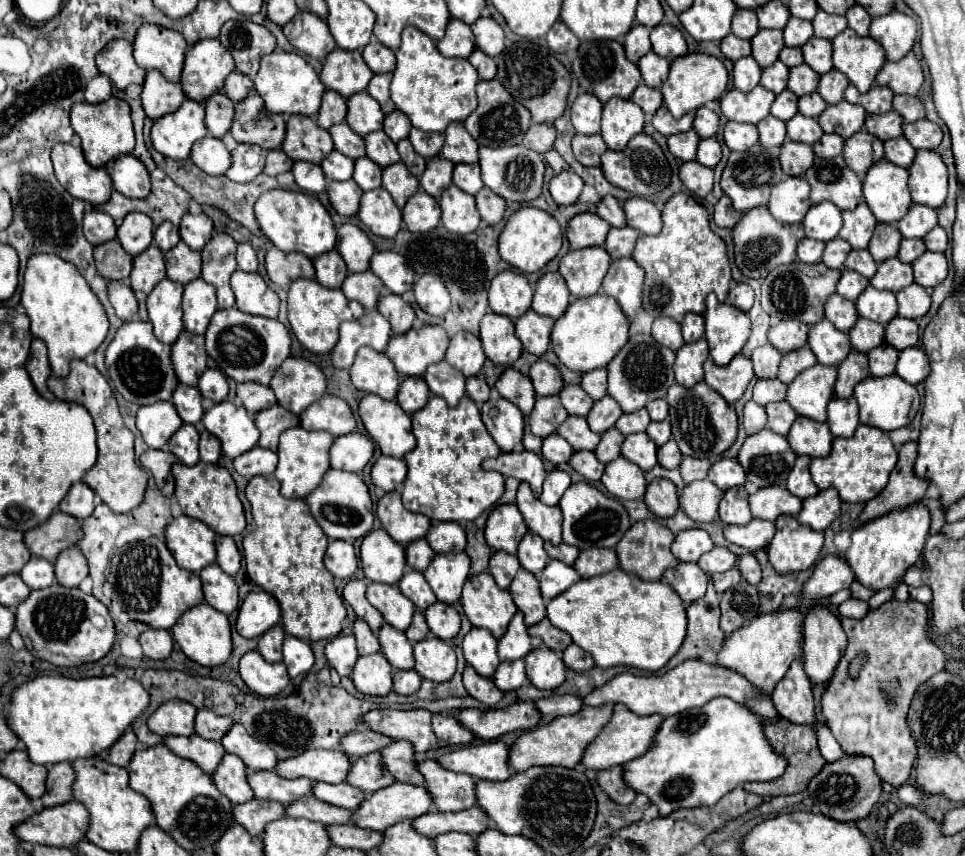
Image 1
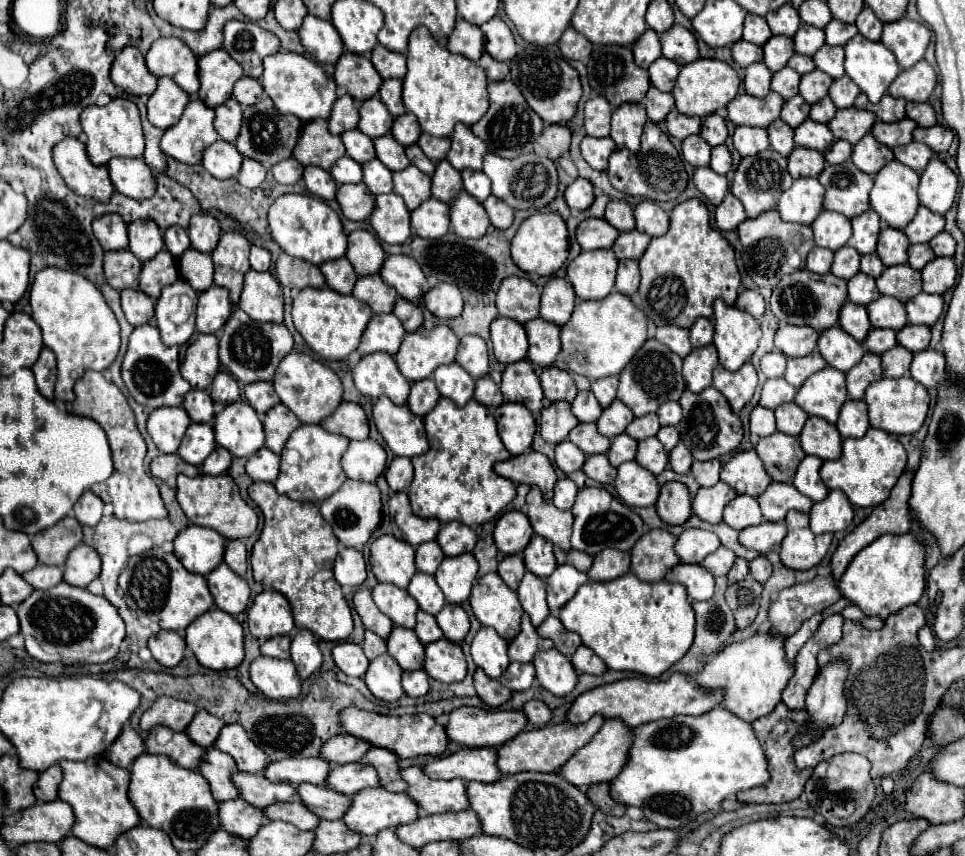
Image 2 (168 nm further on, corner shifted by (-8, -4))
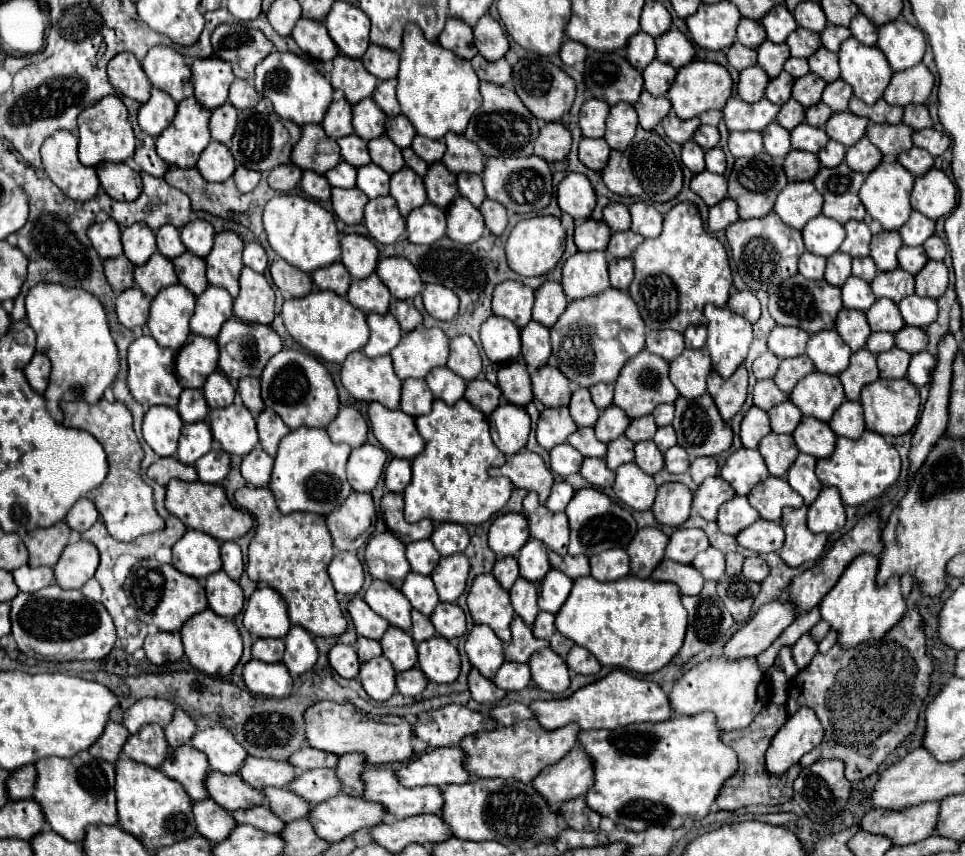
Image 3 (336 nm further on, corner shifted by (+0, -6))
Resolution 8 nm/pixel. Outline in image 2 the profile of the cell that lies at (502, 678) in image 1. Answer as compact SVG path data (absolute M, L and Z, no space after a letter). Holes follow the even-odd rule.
M510 663L508 669L500 677L500 683L506 689L510 689L512 693L530 689L532 681L534 681L534 665L532 663Z

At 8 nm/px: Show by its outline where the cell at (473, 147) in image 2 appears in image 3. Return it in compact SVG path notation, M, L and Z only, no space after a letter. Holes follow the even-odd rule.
M448 133L444 137L446 141L446 153L442 157L442 163L448 167L450 173L482 173L484 171L484 155L476 147L476 143L470 143L464 139L464 135Z

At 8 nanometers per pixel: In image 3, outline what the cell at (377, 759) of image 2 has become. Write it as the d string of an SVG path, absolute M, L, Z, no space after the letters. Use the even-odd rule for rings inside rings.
M344 753L338 757L336 767L338 767L336 777L340 779L342 793L352 795L352 797L360 797L364 793L364 783L360 783L360 775L364 771L364 757Z

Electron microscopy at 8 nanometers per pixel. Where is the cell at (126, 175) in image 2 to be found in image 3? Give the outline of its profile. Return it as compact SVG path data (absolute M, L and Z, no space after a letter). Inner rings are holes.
M100 163L96 167L102 189L114 201L134 201L142 193L140 173L126 163Z

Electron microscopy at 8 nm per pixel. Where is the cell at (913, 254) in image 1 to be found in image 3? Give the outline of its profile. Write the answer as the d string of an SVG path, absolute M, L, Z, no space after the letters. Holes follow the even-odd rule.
M902 247L898 251L898 263L910 275L916 275L926 265L926 261L928 261L928 257L922 247Z

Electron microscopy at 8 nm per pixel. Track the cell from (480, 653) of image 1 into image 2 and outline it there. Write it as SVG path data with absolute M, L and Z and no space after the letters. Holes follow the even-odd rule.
M482 627L472 641L472 659L492 679L498 679L508 667L508 641L504 641L492 627Z

